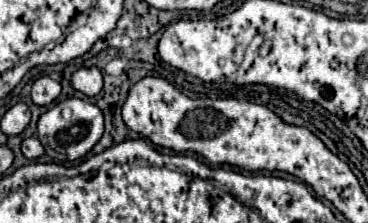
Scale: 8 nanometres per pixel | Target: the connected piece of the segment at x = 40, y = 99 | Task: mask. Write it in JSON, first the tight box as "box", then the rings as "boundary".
{"box":[32,77,62,105],"boundary":[[[40,77],[32,85],[32,101],[36,105],[50,105],[62,93],[62,85],[50,77]]]}

